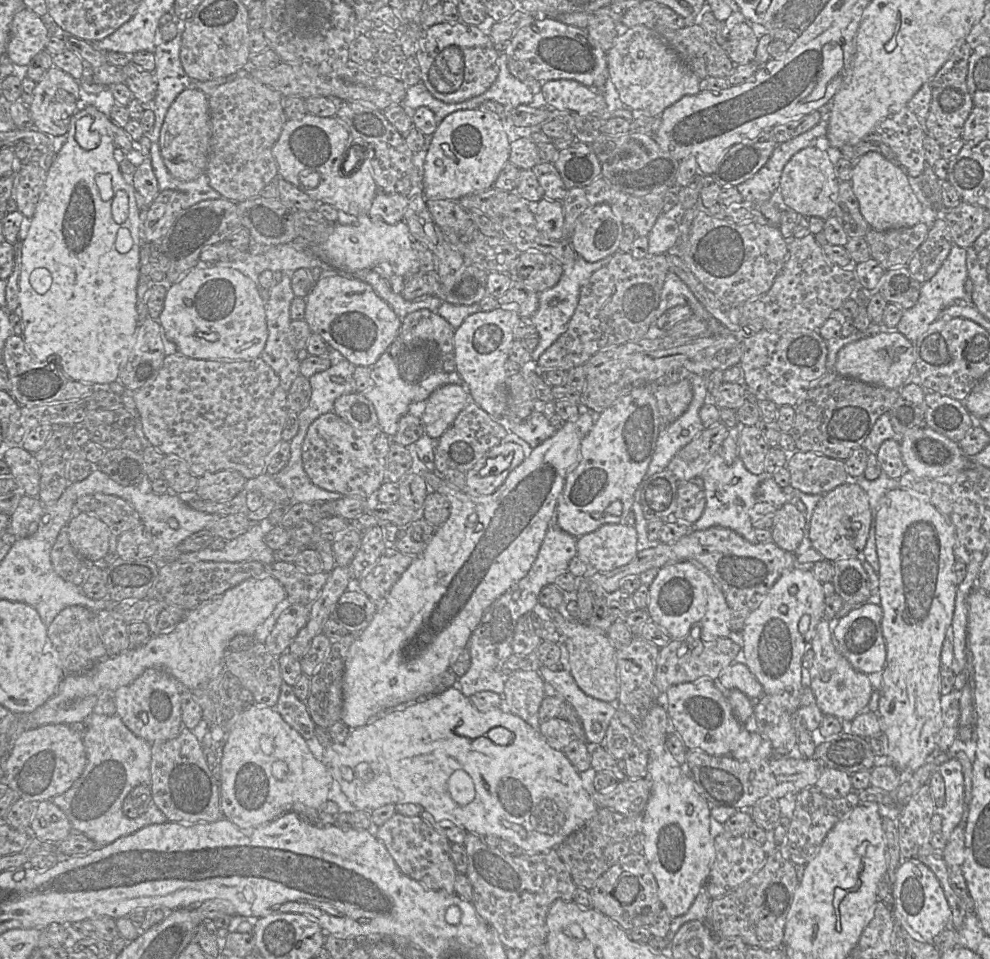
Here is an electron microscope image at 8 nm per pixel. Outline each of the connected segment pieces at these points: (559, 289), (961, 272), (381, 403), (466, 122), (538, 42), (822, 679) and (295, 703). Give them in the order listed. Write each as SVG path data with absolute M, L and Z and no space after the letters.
M608 255L595 262L588 262L580 256L577 256L573 262L563 264L563 273L556 285L538 293L539 305L531 319L539 334L539 343L531 353L531 359L535 364L543 352L550 347L568 328L578 304L580 290L589 280L594 271L606 265L612 258Z
M953 244L947 258L937 273L931 279L921 284L920 296L917 303L912 308L904 310L896 330L912 343L915 343L927 331L929 326L941 317L944 309L955 303L972 303L971 297L966 294L964 289L965 281L968 279L966 254L966 249Z
M388 351L384 352L370 369L371 377L375 385L360 393L373 404L378 417L378 425L388 436L395 435L398 430L399 420L409 411L413 403L426 401L430 394L440 386L445 384L457 384L466 387L465 382L457 371L448 373L441 369L433 369L433 355L430 373L425 379L419 380L416 383L408 383L402 379L395 359Z
M479 109L458 110L447 115L437 126L424 162L426 200L458 201L473 192L493 187L499 173L509 162L510 140L502 120Z
M555 18L538 19L519 29L506 42L506 56L515 56L526 73L541 82L569 79L593 90L602 90L608 84L607 52L590 37L586 29L567 25Z
M821 620L816 627L815 635L810 643L814 652L814 660L809 668L810 688L816 703L824 715L832 715L841 722L851 722L870 701L873 687L869 676L856 670L835 646L829 623Z
M283 682L277 704L273 708L305 740L315 736L316 724L309 714L305 701L295 696L293 686Z

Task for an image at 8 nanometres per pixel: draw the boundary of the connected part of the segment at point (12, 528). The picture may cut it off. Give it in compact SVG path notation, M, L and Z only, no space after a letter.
M23 495L10 516L8 530L16 539L33 535L44 516L44 505L37 497Z

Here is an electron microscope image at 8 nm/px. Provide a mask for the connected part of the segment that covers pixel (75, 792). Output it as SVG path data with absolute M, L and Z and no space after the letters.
M93 712L88 718L86 730L82 736L87 755L86 767L82 775L67 791L51 799L66 814L74 832L83 833L93 840L97 847L102 847L147 825L167 822L167 818L153 801L148 809L137 818L129 818L123 813L123 801L128 793L137 785L150 786L151 784L151 743L131 732L118 714L107 716Z

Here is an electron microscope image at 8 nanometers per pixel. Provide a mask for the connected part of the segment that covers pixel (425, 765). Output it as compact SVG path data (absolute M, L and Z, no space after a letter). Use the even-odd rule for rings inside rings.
M455 686L439 694L428 694L425 701L415 702L399 704L394 707L394 712L351 729L344 742L333 741L324 747L321 761L356 809L372 812L386 804L417 804L429 812L435 822L449 820L467 833L498 836L528 854L556 848L596 814L599 807L583 787L580 773L563 751L552 748L539 731L505 707L481 712ZM361 763L367 763L372 772L368 781L358 774L357 767ZM458 769L471 776L475 787L475 797L466 806L454 802L448 791L448 779Z

